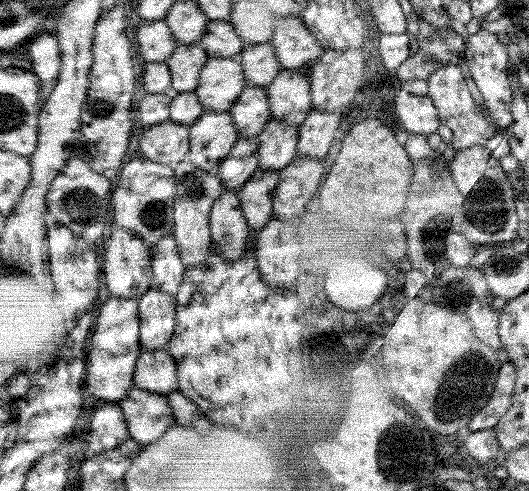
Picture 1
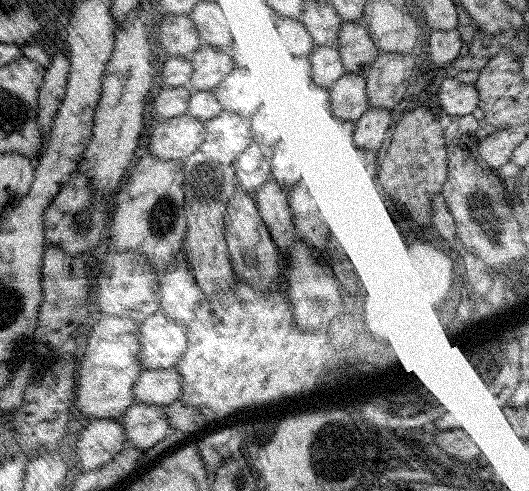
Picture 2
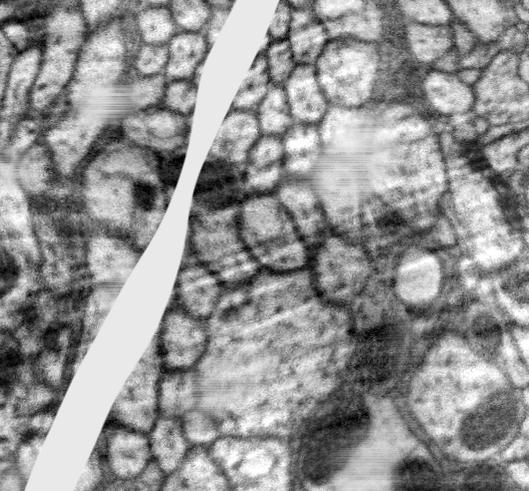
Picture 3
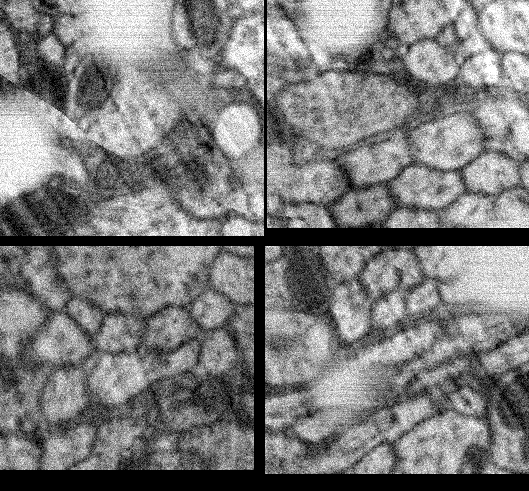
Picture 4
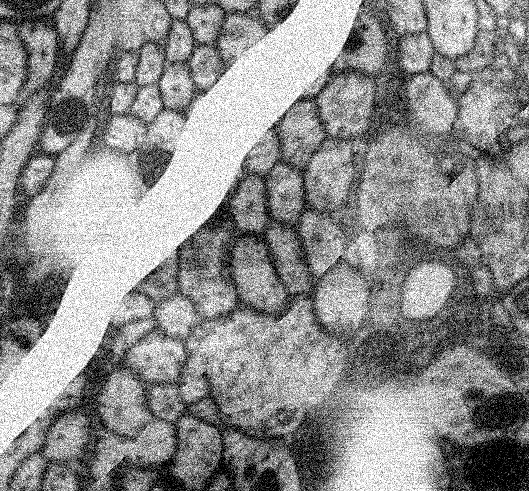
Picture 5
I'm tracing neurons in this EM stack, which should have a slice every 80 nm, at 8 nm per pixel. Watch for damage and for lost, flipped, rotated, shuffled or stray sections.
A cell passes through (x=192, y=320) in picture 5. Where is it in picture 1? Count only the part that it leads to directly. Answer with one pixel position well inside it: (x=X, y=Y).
(x=169, y=273)

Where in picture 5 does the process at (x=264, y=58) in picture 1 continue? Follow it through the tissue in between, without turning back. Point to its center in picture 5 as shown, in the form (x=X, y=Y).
(x=206, y=65)

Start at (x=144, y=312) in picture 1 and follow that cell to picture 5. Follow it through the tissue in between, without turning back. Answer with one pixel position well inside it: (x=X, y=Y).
(x=157, y=359)

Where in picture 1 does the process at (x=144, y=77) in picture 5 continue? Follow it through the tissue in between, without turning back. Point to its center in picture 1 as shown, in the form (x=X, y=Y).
(x=185, y=66)

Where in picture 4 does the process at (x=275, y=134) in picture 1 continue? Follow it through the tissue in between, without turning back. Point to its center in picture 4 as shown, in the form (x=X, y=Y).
(x=367, y=206)

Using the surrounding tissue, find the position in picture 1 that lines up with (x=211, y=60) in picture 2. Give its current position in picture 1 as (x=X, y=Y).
(x=186, y=65)

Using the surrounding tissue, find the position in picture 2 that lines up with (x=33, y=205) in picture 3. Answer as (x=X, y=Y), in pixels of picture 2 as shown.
(x=48, y=253)

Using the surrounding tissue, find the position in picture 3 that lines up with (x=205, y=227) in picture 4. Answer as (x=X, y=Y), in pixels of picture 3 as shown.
(x=304, y=296)

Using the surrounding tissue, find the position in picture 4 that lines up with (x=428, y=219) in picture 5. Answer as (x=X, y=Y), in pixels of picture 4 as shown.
(x=298, y=117)

